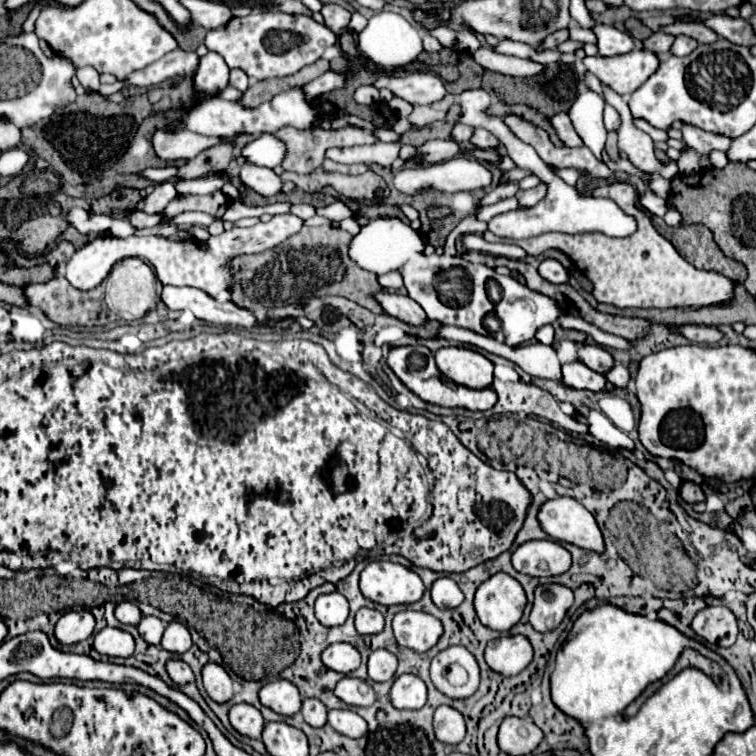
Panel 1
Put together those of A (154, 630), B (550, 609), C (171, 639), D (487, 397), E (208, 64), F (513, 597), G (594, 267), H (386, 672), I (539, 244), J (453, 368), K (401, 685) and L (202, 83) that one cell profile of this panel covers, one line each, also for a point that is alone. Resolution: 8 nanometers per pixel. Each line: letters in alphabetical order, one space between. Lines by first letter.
A
B
C
D
E L
F
G I
H
J
K

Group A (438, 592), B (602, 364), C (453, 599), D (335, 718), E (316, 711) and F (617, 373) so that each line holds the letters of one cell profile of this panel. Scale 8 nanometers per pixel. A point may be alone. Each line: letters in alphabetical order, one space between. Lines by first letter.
A C
B
D
E
F

